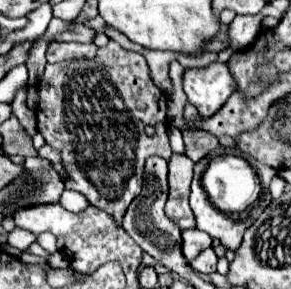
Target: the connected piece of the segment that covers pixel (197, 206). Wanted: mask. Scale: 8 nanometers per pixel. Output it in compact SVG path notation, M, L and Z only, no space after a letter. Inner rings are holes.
M203 159L195 165L195 177L193 177L193 185L191 185L191 209L197 221L197 229L209 233L213 239L219 239L221 245L225 245L231 251L237 251L241 241L243 241L243 233L239 233L239 229L235 229L235 221L231 221L231 217L227 217L225 213L219 213L219 209L215 209L211 205L211 201L207 201L207 193L203 193L201 181L199 177L203 175Z

